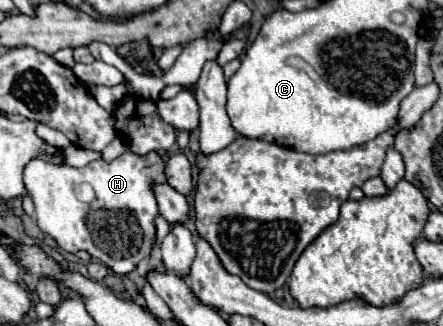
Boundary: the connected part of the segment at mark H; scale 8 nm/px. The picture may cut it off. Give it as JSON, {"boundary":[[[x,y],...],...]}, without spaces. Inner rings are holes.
{"boundary":[[[123,153],[111,163],[99,159],[79,169],[33,159],[23,169],[23,183],[35,203],[39,229],[51,235],[63,251],[89,251],[95,261],[101,261],[117,275],[127,275],[153,247],[153,219],[159,211],[151,185],[165,183],[163,169],[165,163],[157,153],[145,157]],[[89,217],[91,223],[87,225]]]}

